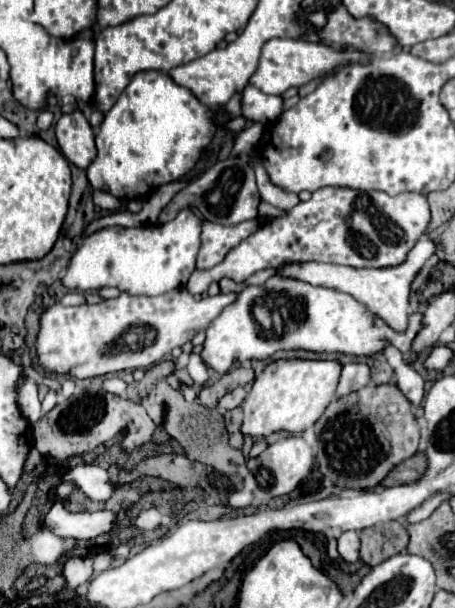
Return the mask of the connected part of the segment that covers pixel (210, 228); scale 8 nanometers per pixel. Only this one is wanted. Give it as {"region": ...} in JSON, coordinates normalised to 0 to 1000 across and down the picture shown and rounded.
{"region":[[[448,363],[444,406],[435,416],[435,442],[462,442],[475,433],[484,433],[510,406],[519,406],[532,393],[554,387],[563,377],[567,377],[567,363],[536,363],[505,373]]]}

